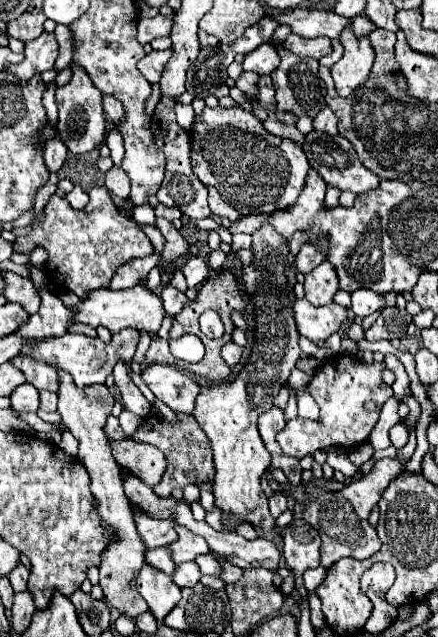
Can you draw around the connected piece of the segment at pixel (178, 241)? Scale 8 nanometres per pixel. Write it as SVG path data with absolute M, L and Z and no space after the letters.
M157 218L155 226L161 230L165 239L165 248L163 248L163 252L161 252L161 258L173 262L173 266L181 270L181 266L191 258L187 240L181 236L181 232L179 232L169 220Z

